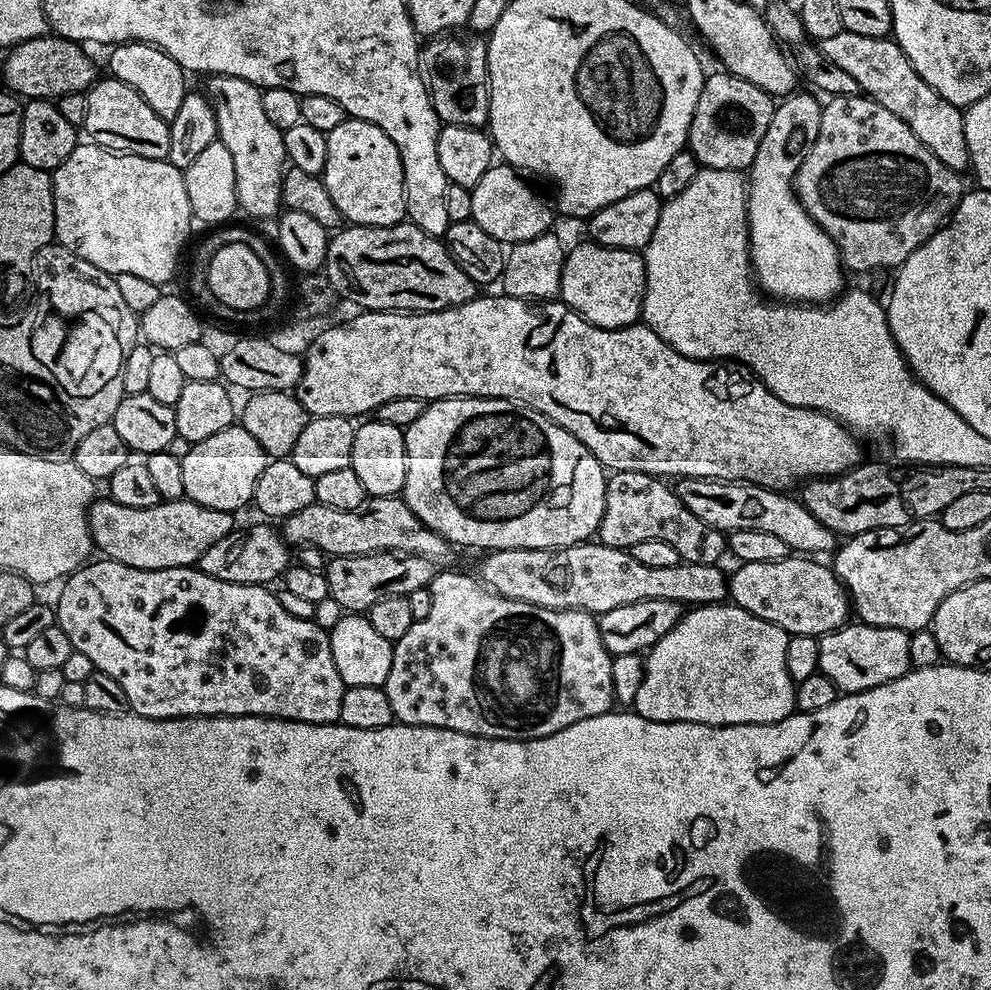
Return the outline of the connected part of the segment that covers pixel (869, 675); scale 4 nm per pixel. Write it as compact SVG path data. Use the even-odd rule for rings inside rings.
M863 622L845 623L842 628L823 633L819 637L819 675L834 682L837 693L847 694L870 690L894 678L902 678L912 668L910 662L910 635L890 626L870 626Z

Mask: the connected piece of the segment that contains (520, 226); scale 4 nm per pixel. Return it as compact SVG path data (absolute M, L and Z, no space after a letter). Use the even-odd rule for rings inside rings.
M503 162L493 163L492 167L478 178L478 182L470 191L472 194L472 220L490 238L500 241L505 246L520 244L524 240L533 240L535 236L543 236L552 224L553 209L523 180L517 169Z

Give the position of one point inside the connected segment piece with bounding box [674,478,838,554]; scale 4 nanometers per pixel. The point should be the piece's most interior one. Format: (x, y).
(729, 505)

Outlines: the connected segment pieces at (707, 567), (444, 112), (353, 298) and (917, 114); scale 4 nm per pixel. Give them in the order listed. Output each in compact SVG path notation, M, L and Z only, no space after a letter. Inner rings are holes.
M599 542L575 544L569 548L511 548L510 550L489 551L480 564L479 579L485 588L500 596L518 602L530 602L543 608L576 608L580 612L599 614L614 610L614 606L626 606L639 600L669 600L681 606L703 606L723 604L729 599L729 577L724 576L723 567L714 564L689 564L681 562L674 566L642 566L631 551L611 548Z
M445 34L419 49L418 71L441 125L484 128L488 122L488 41L480 34Z
M411 222L377 228L369 224L341 227L329 239L322 272L328 276L337 297L344 299L345 296L350 303L357 304L357 309L370 312L441 312L462 306L478 295L478 285L461 270L458 262L454 262L443 239L418 230Z
M839 32L834 38L819 41L819 50L834 62L834 66L846 70L854 82L858 82L860 92L874 102L886 106L890 114L902 118L910 130L950 170L963 173L969 167L968 147L966 146L966 130L964 129L964 112L961 105L946 102L934 86L930 86L914 70L910 58L896 44L895 39L888 36L866 38L866 34Z

